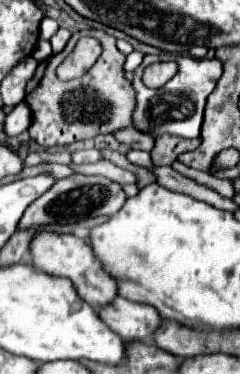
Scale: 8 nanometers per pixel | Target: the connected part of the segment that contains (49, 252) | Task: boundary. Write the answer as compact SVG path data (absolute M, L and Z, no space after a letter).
M39 231L35 235L35 239L31 241L31 257L33 257L33 265L39 271L43 271L47 275L71 279L79 297L83 301L91 303L91 307L95 307L95 309L113 303L113 299L117 297L115 279L103 269L99 259L95 259L91 245L75 235L57 235L57 233L49 233L49 231Z

